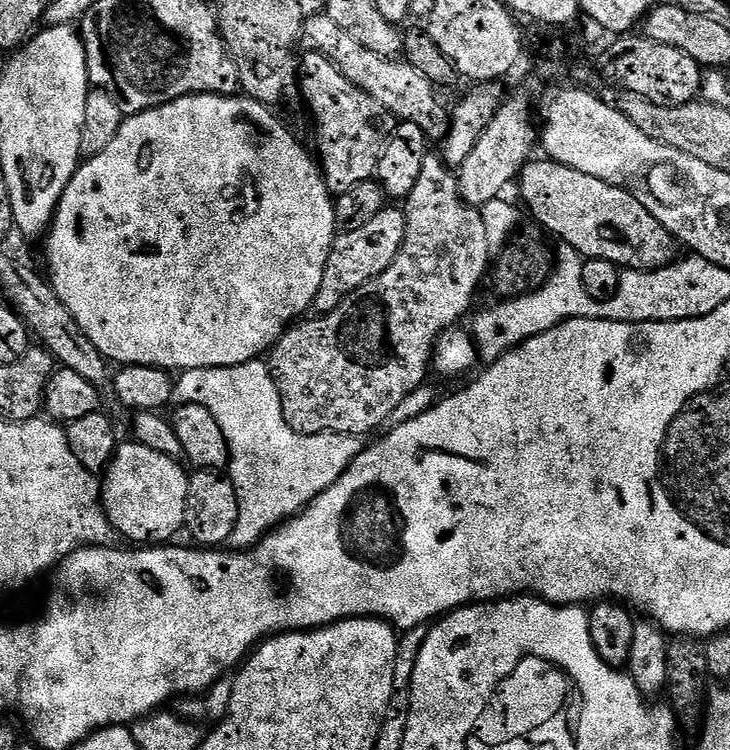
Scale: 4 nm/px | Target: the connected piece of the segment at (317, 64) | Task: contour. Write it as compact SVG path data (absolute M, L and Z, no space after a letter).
M305 51L298 72L302 77L298 84L299 95L304 95L316 119L316 148L320 151L318 164L328 191L339 194L358 186L358 182L373 179L378 162L382 162L382 154L392 141L398 123L396 117L386 110L386 106L374 102L366 90L354 86L354 82L342 74L329 56Z

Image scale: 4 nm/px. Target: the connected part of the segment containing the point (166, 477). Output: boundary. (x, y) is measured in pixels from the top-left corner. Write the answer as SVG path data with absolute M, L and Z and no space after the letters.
M121 443L108 463L100 485L105 521L136 546L164 546L184 528L189 473L175 456L158 454L150 446Z

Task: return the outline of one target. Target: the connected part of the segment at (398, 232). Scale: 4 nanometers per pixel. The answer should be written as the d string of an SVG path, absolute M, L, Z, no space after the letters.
M400 206L384 208L382 214L378 214L367 226L362 226L359 230L340 232L332 241L332 249L326 258L322 286L318 286L318 294L314 301L315 311L320 314L332 312L347 296L354 294L354 290L366 286L366 282L382 274L402 250L405 238L406 218L404 209Z

